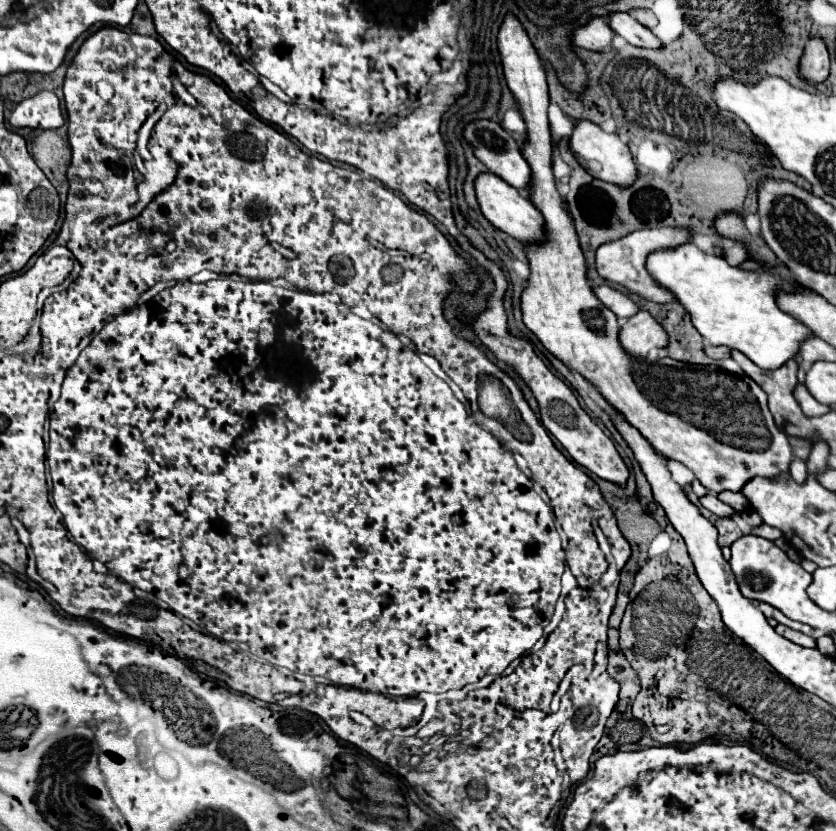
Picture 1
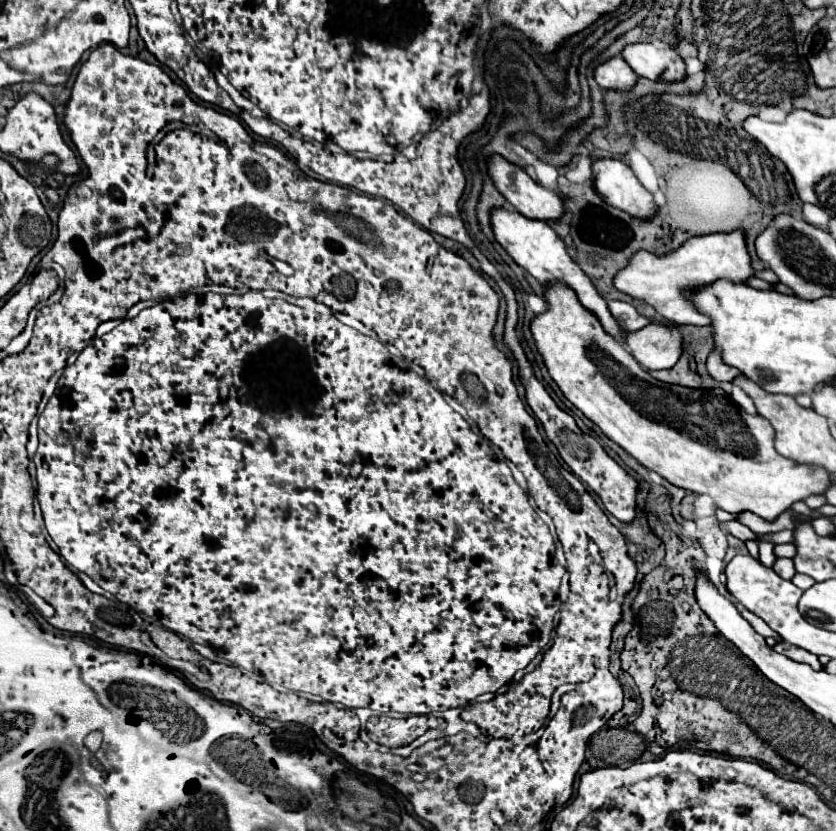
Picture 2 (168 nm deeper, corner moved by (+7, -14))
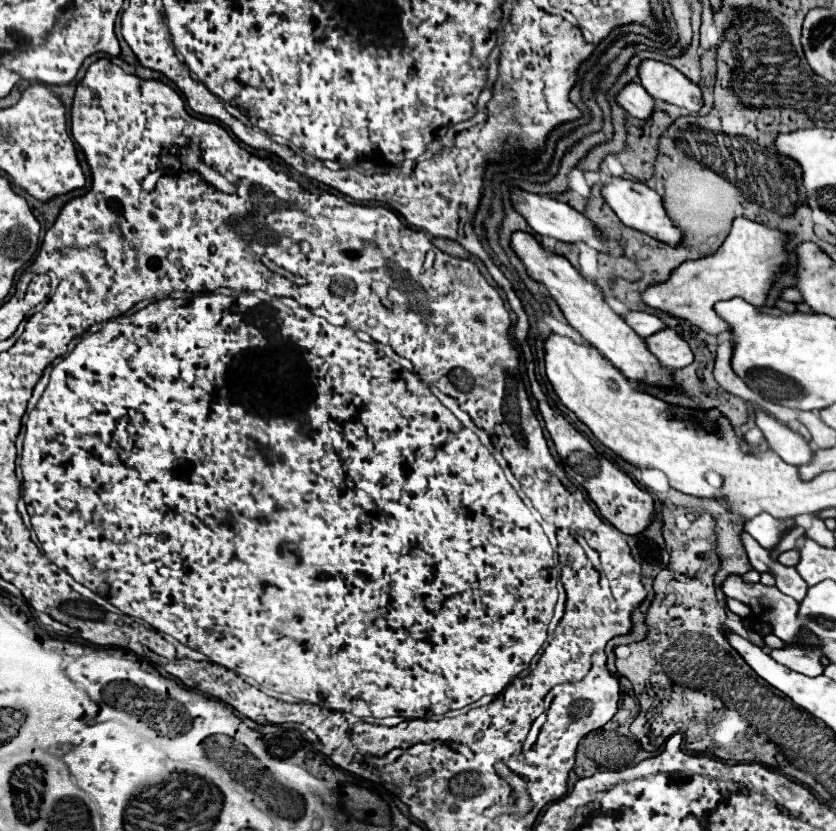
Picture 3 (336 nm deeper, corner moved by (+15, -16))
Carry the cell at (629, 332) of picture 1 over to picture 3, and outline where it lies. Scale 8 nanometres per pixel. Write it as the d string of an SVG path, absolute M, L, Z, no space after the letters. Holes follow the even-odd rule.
M663 328L661 332L647 336L645 344L649 352L661 362L661 366L679 370L693 362L693 352L689 344L671 328Z

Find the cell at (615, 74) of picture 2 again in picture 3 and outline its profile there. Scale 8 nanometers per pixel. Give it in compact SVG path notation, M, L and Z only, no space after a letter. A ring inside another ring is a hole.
M629 82L625 84L617 94L615 94L615 102L631 116L635 118L651 118L653 108L655 108L655 100L645 92L645 88L637 82Z

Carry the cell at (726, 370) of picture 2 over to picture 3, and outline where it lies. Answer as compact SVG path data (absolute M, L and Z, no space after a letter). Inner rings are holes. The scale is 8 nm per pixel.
M725 340L723 344L719 344L717 348L717 356L715 356L715 368L713 368L713 376L717 380L717 384L721 388L725 388L727 392L751 402L751 404L759 404L761 408L765 406L763 398L757 396L753 390L749 390L741 378L735 376L735 372L731 370L731 340Z

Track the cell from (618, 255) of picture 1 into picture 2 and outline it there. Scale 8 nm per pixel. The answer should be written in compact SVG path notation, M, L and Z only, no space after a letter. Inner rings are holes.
M735 230L729 234L709 234L689 238L679 250L673 254L665 254L665 258L657 258L645 250L637 252L629 266L619 270L615 278L615 288L651 304L659 314L675 324L693 324L693 326L709 326L711 320L701 314L693 302L691 294L703 286L711 286L713 282L725 278L733 284L743 284L753 276L751 256L745 242L745 230Z

